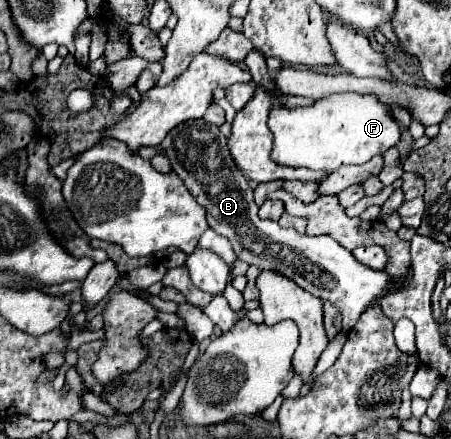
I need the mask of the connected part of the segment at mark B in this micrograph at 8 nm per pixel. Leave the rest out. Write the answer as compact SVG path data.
M203 118L181 122L157 148L143 148L139 152L145 160L151 160L155 154L165 154L169 158L173 172L183 180L191 196L207 210L209 226L231 242L239 260L255 264L259 270L283 274L313 296L329 300L343 316L343 330L355 326L367 304L377 304L389 294L389 276L381 270L367 270L363 264L355 262L353 254L339 246L331 236L299 234L295 228L281 228L273 220L261 220L257 216L253 190L243 174L235 170L235 162L231 162L227 150L227 138L217 126L211 126Z

